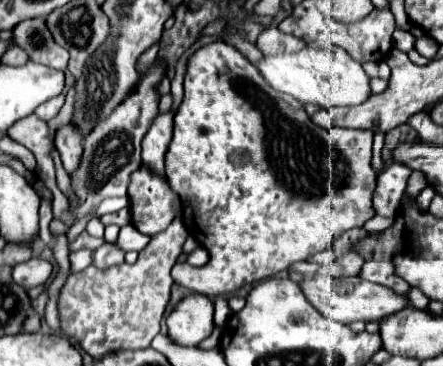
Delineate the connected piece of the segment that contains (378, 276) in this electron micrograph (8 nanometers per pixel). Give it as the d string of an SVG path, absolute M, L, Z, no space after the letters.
M376 261L364 263L358 277L384 285L384 287L392 287L396 293L408 293L408 289L410 289L408 283L404 283L400 277L394 275L392 265L388 265L388 263L376 263Z

